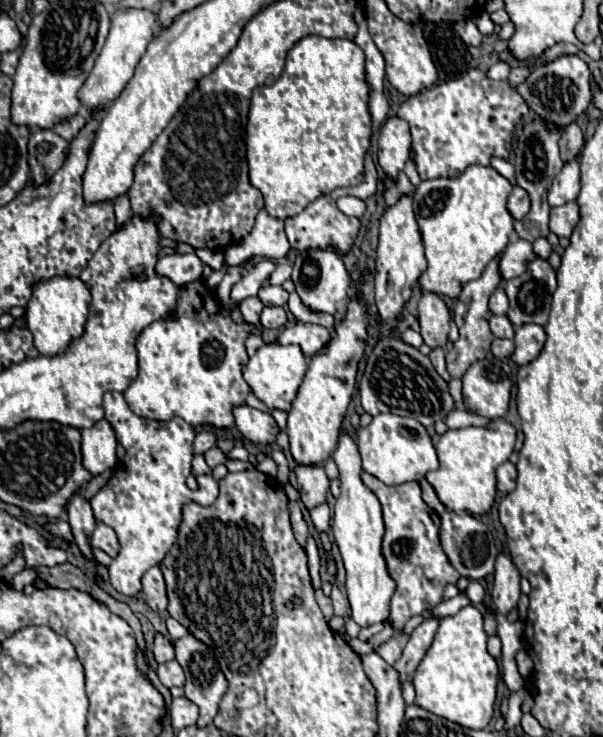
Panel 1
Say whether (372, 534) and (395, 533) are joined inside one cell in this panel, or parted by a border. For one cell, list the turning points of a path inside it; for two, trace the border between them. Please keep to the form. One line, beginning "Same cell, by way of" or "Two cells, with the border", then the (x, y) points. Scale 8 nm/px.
Two cells, with the border (362, 481), (376, 495), (381, 505), (385, 523), (382, 553), (384, 554), (388, 571), (394, 578), (394, 581), (396, 581), (396, 588)

